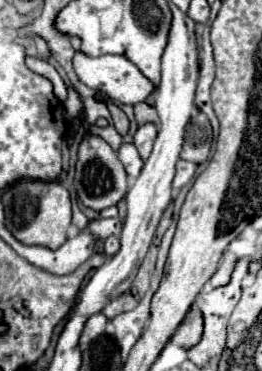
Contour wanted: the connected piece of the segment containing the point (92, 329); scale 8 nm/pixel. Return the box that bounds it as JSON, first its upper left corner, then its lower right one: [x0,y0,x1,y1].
[81,313,107,345]

